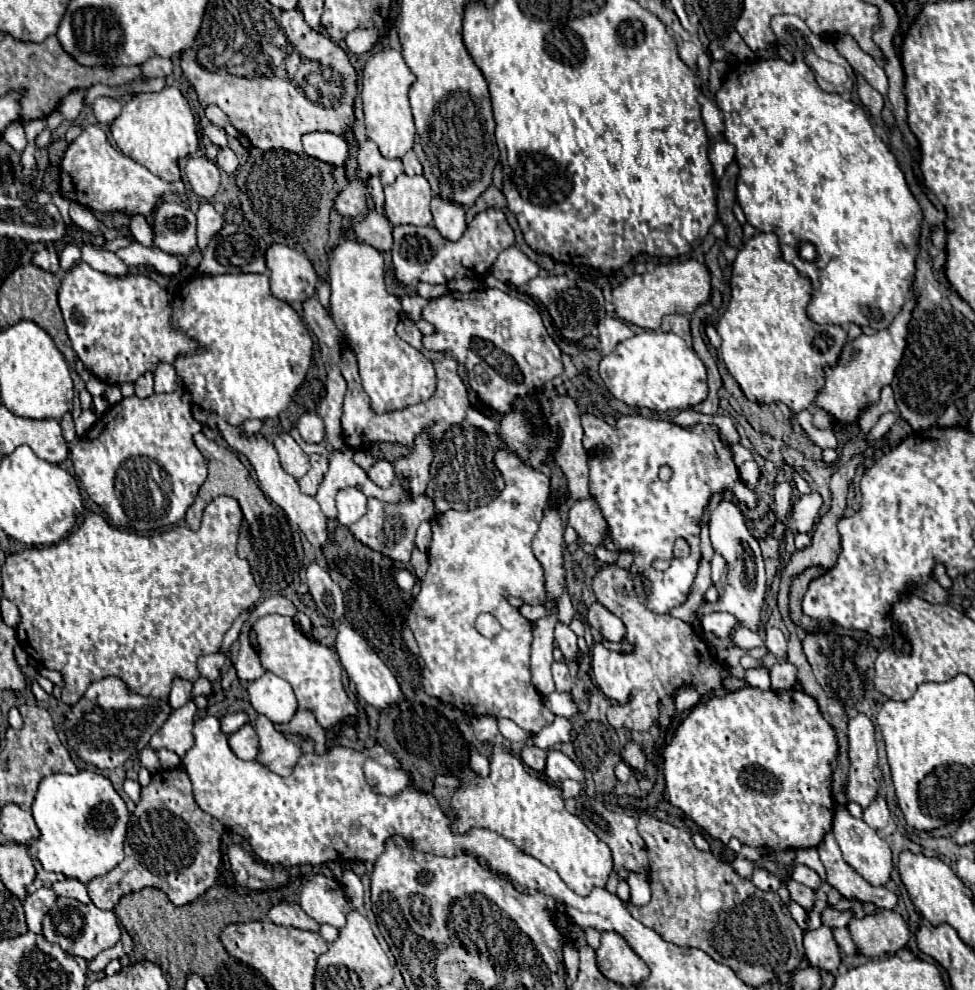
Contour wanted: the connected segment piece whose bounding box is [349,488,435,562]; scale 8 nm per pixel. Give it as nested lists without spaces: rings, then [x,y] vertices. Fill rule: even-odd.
[[[405,488],[407,498],[403,498],[397,504],[389,504],[383,502],[379,498],[369,498],[367,500],[367,514],[357,520],[355,524],[349,526],[349,530],[353,532],[353,536],[367,544],[369,548],[373,548],[375,552],[381,552],[385,556],[389,556],[395,562],[409,562],[411,552],[415,548],[415,532],[419,528],[419,524],[423,520],[433,520],[435,512],[433,512],[433,500],[429,500],[427,494],[421,496],[413,496],[409,492],[409,488]]]

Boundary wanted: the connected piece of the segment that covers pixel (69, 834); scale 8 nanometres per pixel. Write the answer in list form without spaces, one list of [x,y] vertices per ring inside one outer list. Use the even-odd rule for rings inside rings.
[[[81,770],[75,776],[45,776],[39,784],[31,814],[41,830],[41,836],[31,842],[31,850],[47,872],[61,872],[67,878],[77,878],[87,884],[121,864],[129,812],[105,776],[89,770]]]

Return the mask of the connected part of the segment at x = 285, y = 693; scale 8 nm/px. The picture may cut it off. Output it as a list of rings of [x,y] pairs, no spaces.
[[[265,672],[261,678],[247,686],[249,702],[257,714],[267,716],[271,722],[287,724],[297,712],[297,700],[287,680]]]

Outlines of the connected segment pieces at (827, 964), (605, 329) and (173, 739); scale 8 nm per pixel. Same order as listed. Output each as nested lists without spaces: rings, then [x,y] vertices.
[[[821,926],[813,932],[807,932],[803,938],[805,958],[813,968],[821,968],[821,972],[835,972],[841,962],[839,948],[831,936],[831,928]]]
[[[611,316],[603,318],[597,324],[597,328],[599,328],[599,352],[601,352],[601,356],[609,354],[619,342],[633,336],[633,332],[627,328],[627,324],[623,320],[611,318]]]
[[[189,700],[185,706],[175,710],[169,716],[169,720],[161,726],[161,730],[153,734],[149,746],[153,750],[167,748],[167,750],[175,752],[179,758],[183,758],[185,752],[189,748],[193,748],[193,716],[195,716],[195,712],[197,712],[197,708],[195,708],[193,700]]]

